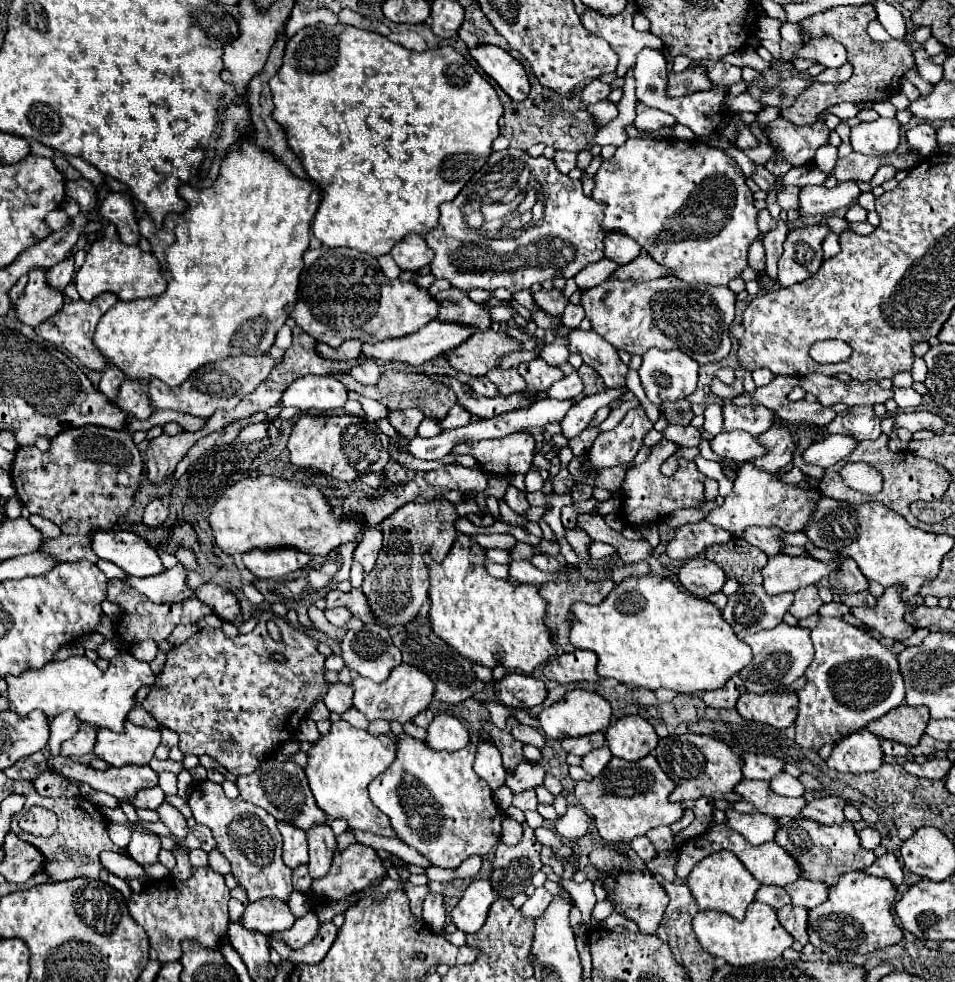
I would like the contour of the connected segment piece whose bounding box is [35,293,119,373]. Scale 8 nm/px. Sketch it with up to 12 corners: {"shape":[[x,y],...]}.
{"shape":[[113,293],[65,303],[35,333],[103,373],[95,325],[119,299]]}

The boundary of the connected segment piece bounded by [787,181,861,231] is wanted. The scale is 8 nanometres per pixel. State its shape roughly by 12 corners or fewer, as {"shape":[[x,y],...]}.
{"shape":[[855,181],[835,189],[803,187],[795,231],[819,225],[827,213],[849,207],[859,197]]}

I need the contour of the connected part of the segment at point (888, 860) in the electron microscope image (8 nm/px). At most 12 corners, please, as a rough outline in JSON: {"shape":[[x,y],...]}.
{"shape":[[893,853],[877,857],[867,873],[895,885],[903,881],[901,863]]}

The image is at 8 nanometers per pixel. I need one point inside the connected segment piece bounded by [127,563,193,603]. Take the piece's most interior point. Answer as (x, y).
(171, 585)

